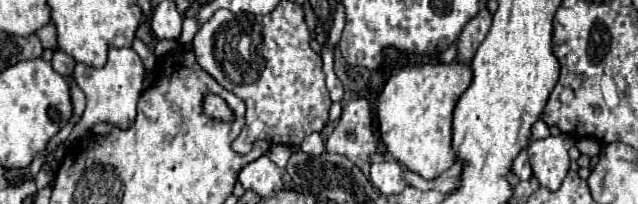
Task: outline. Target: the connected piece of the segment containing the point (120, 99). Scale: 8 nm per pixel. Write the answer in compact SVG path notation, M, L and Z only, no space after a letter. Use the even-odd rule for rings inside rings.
M110 46L108 62L102 68L94 68L88 64L76 64L74 80L86 94L86 112L82 120L76 124L76 128L72 130L70 140L76 140L82 134L86 134L96 122L110 122L112 126L128 128L136 120L136 102L144 90L144 84L142 84L144 76L146 76L146 68L140 56L132 48Z

